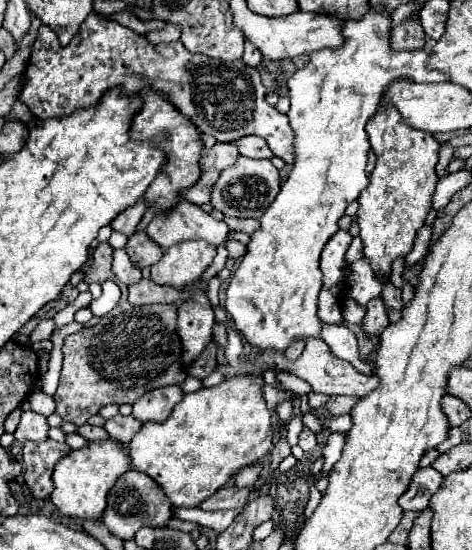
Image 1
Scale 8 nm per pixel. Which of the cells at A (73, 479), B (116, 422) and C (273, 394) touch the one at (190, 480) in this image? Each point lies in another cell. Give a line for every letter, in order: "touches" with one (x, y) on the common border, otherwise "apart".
A: touches (130, 460)
B: touches (135, 433)
C: touches (265, 400)

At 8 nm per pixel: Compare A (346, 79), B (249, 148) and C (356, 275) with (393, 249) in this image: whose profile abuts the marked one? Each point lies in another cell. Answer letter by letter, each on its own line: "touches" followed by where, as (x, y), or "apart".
A: touches (368, 122)
B: apart
C: touches (372, 269)

